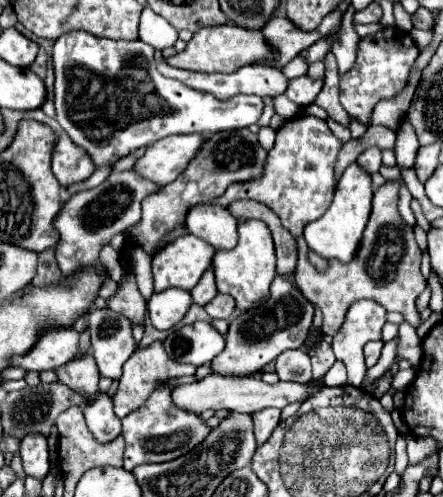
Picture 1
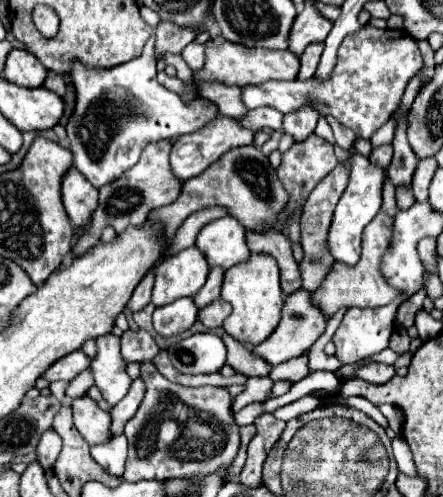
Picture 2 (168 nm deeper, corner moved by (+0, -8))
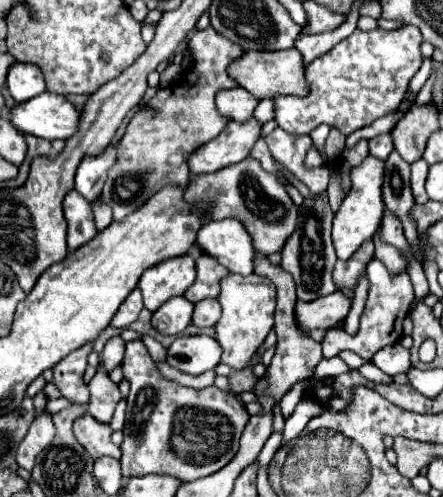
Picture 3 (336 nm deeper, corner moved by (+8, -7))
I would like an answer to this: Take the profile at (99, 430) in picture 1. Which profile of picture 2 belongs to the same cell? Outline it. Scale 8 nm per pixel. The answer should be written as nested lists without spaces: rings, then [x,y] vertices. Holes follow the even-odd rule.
[[[112,436],[108,444],[94,444],[90,448],[92,458],[110,474],[122,476],[124,472],[124,462],[126,462],[126,436]]]

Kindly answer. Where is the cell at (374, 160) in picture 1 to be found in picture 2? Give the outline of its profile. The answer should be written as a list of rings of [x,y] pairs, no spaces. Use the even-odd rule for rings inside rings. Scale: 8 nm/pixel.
[[[380,146],[380,148],[374,148],[372,154],[368,156],[368,160],[370,160],[372,164],[376,164],[378,168],[386,170],[388,164],[390,164],[390,160],[392,160],[392,146]]]

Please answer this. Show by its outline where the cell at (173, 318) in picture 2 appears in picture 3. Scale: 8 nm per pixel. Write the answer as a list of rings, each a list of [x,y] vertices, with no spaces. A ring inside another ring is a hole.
[[[172,297],[152,315],[152,325],[162,335],[178,335],[190,325],[192,311],[194,303],[186,297]]]

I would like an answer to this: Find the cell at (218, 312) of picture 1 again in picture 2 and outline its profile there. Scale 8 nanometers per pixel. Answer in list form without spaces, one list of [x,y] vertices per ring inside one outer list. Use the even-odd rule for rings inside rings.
[[[218,298],[218,300],[214,300],[212,304],[208,304],[206,308],[202,308],[200,312],[198,312],[198,320],[206,326],[206,328],[218,328],[218,326],[222,326],[222,322],[226,320],[226,316],[230,314],[230,304],[228,302],[224,302],[222,298]]]

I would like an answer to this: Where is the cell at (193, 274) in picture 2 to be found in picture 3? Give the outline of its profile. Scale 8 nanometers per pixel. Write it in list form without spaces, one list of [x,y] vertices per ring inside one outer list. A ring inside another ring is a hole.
[[[190,255],[166,259],[144,271],[138,287],[144,297],[144,307],[156,311],[170,297],[184,295],[196,279],[196,265]]]

